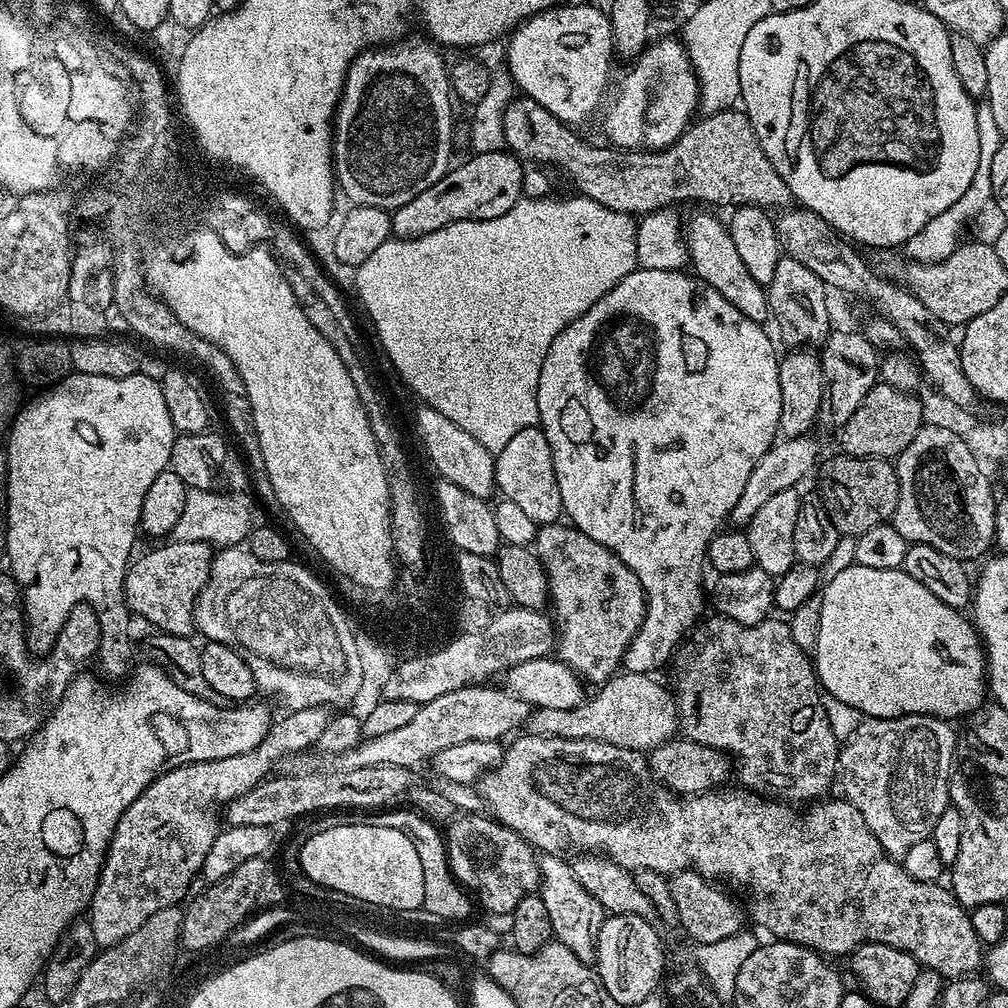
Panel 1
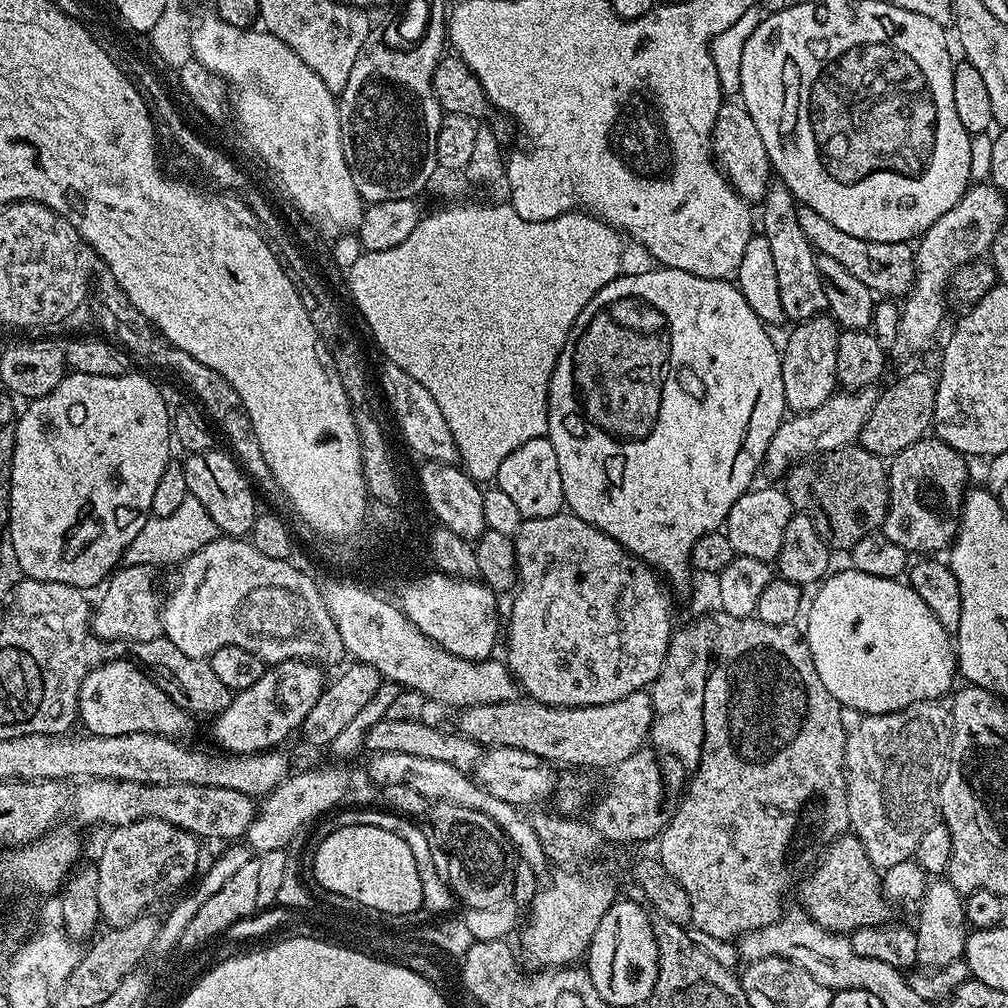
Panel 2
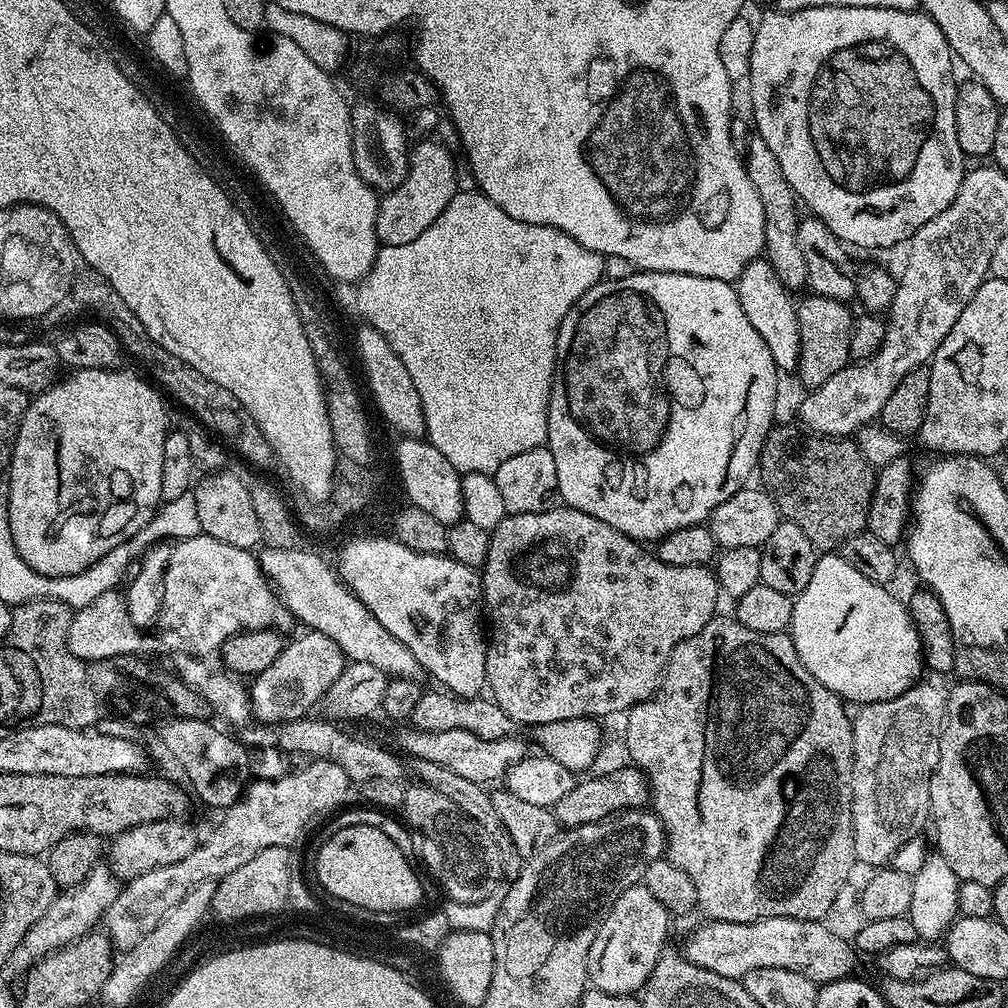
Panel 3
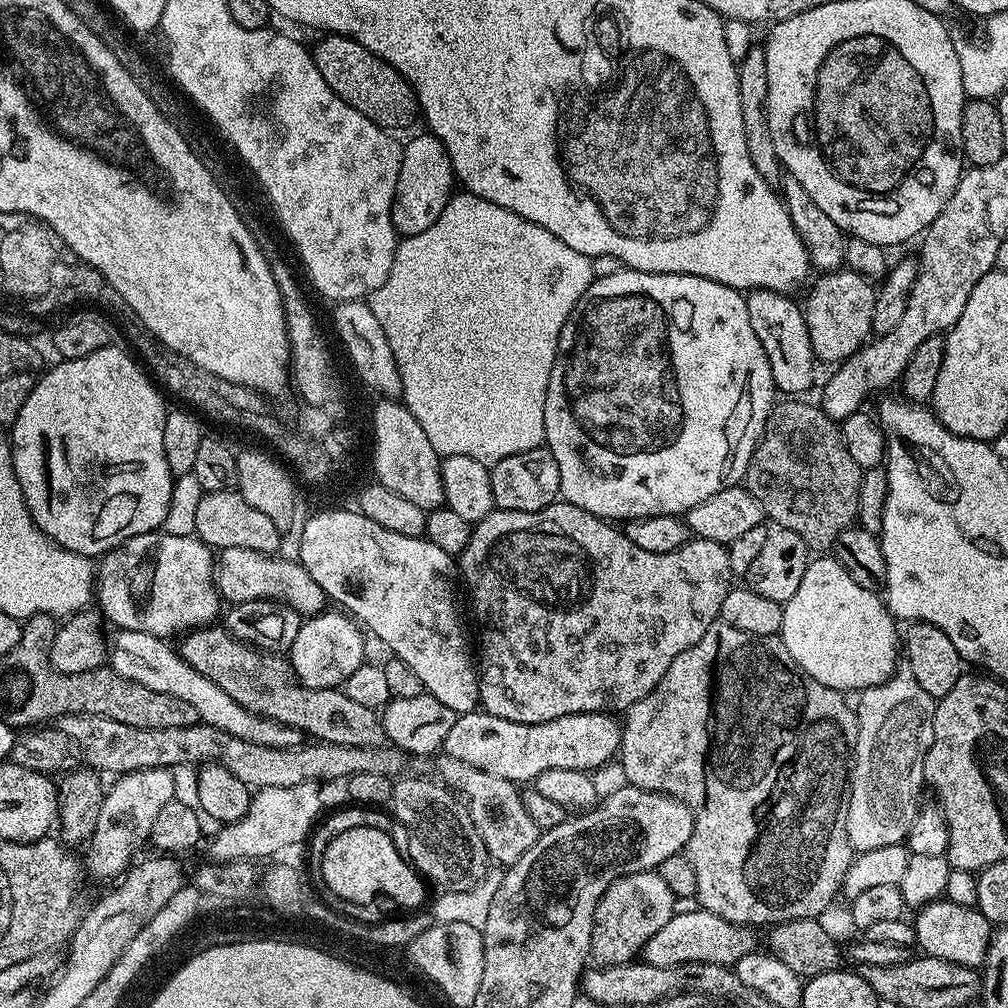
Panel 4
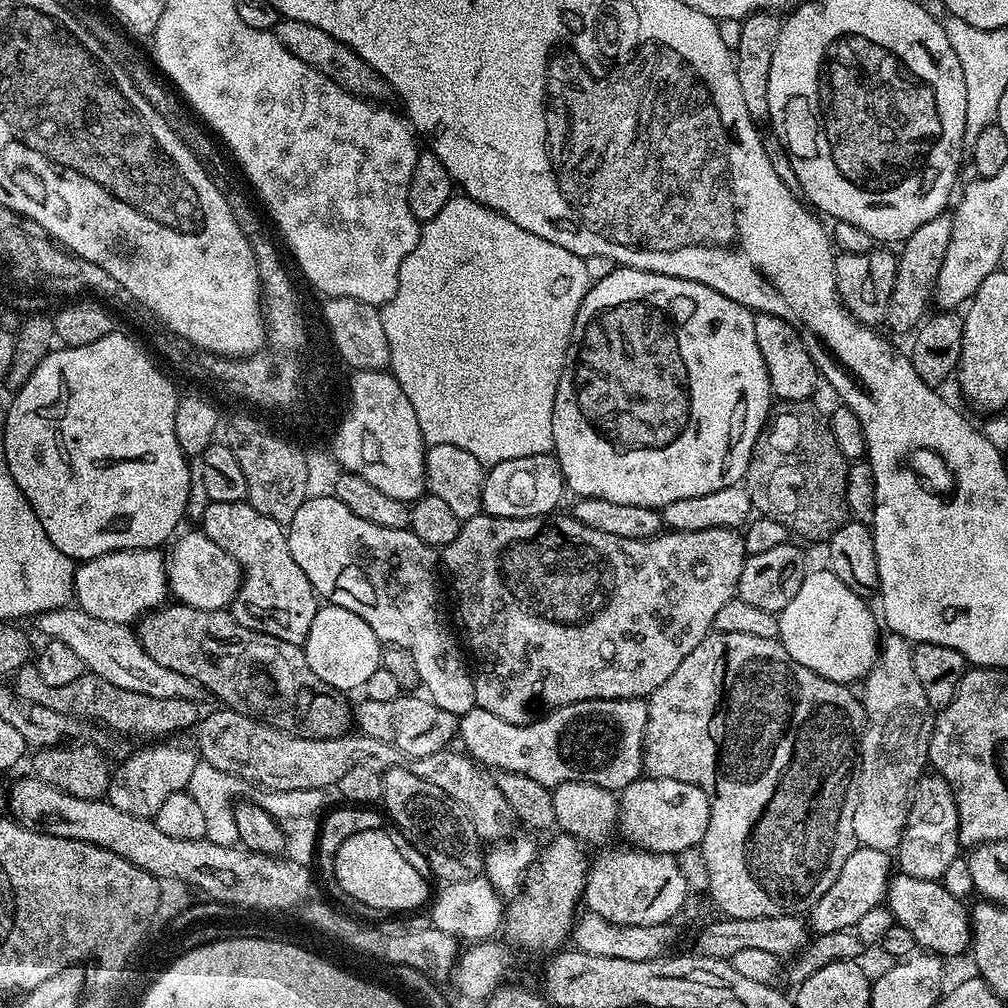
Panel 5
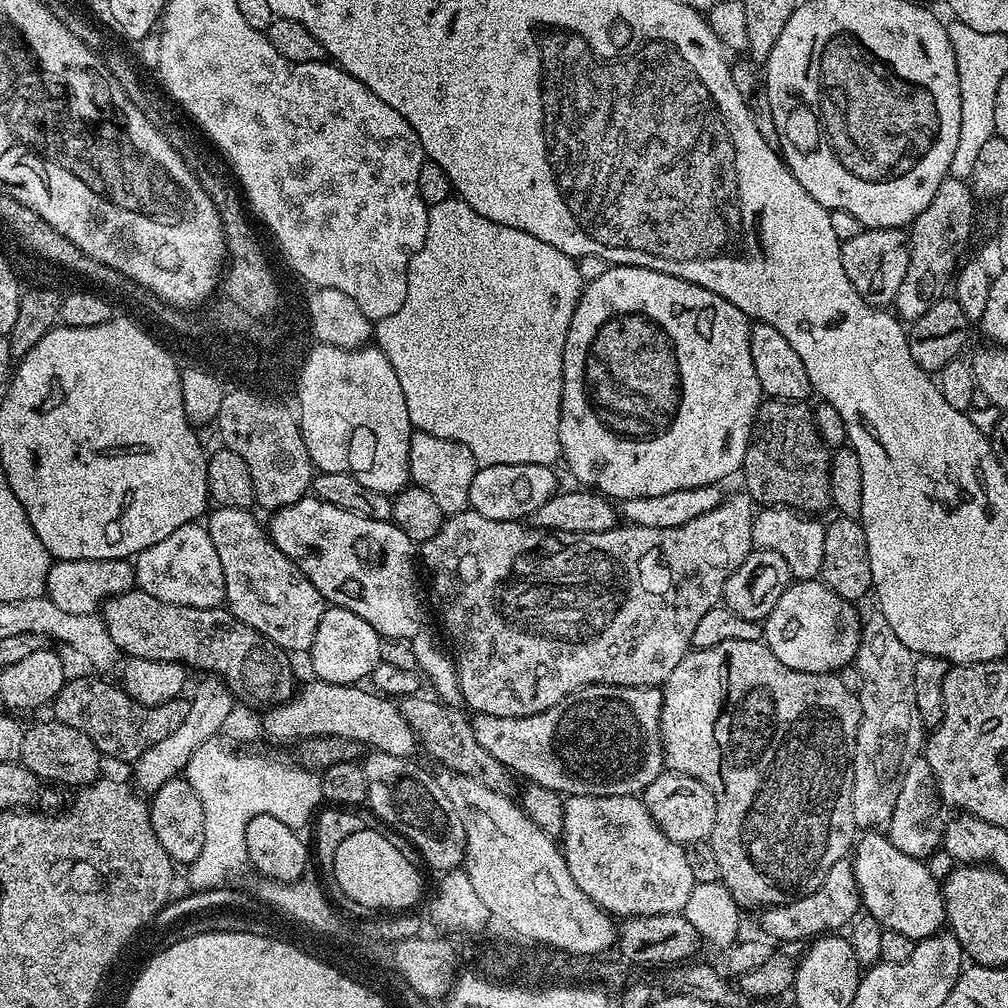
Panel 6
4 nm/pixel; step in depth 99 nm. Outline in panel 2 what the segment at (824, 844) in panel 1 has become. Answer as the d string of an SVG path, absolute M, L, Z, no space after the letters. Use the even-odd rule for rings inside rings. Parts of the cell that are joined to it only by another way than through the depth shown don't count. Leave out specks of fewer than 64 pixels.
M845 834L836 837L831 844L827 845L819 853L819 856L820 861L817 862L816 869L805 880L803 877L798 884L798 892L800 888L800 904L804 907L803 915L807 919L812 920L826 930L841 934L851 934L866 926L889 923L888 904L890 905L890 900L882 887L881 873L870 862L862 842L856 835Z

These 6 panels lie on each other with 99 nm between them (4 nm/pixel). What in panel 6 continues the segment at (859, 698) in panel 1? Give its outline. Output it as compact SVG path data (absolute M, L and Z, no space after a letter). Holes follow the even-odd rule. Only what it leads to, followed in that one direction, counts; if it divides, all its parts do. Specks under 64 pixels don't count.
M802 580L788 585L778 598L778 606L762 624L762 640L782 666L799 672L839 673L856 659L860 646L862 616L856 613L853 601L834 594L824 581Z

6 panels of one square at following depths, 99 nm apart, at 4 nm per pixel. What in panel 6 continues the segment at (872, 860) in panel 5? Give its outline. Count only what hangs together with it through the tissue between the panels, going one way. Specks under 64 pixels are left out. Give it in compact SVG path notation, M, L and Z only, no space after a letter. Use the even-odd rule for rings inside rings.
M845 858L834 862L834 866L830 866L830 874L826 874L826 882L822 882L822 886L814 890L814 894L801 895L799 898L789 900L787 904L777 904L763 909L759 916L760 928L765 933L761 933L772 942L785 940L808 942L813 938L819 938L825 934L836 934L847 929L857 919L861 908L860 891L856 885L852 860Z

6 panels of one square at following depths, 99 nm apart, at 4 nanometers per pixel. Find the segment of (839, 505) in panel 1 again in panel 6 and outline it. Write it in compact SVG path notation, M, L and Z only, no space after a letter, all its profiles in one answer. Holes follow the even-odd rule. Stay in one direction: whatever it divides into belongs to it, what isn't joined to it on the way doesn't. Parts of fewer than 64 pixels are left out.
M765 399L756 412L756 423L752 426L752 436L748 439L748 449L742 465L743 487L753 501L760 506L794 508L805 514L829 511L832 503L830 494L830 466L832 452L824 444L824 439L816 429L816 417L811 407L804 402Z

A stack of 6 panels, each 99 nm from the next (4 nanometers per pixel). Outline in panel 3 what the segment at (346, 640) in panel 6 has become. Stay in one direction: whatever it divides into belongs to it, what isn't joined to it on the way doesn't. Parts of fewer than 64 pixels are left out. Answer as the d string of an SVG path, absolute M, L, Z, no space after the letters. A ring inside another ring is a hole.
M311 630L297 640L289 639L282 654L274 658L274 663L266 666L250 684L252 714L261 724L281 724L303 720L312 707L319 705L324 695L334 686L334 678L342 674L346 663L344 651L326 634Z

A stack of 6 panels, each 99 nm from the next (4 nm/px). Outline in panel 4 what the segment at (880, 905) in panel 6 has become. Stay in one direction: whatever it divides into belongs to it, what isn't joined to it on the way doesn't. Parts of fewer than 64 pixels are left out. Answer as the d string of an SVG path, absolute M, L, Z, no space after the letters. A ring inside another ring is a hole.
M946 898L925 904L915 913L916 944L925 956L944 959L958 966L979 969L987 956L988 944L994 933L993 925L988 923L980 909L970 906L958 906L958 902L950 902Z

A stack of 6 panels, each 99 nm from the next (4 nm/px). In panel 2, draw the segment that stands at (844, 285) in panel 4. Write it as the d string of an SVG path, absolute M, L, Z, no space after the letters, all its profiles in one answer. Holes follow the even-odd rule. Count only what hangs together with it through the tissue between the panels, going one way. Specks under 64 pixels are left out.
M821 314L809 320L799 321L796 328L782 344L780 365L782 366L782 390L784 406L789 413L799 414L818 410L837 391L836 351L840 332L831 315Z

